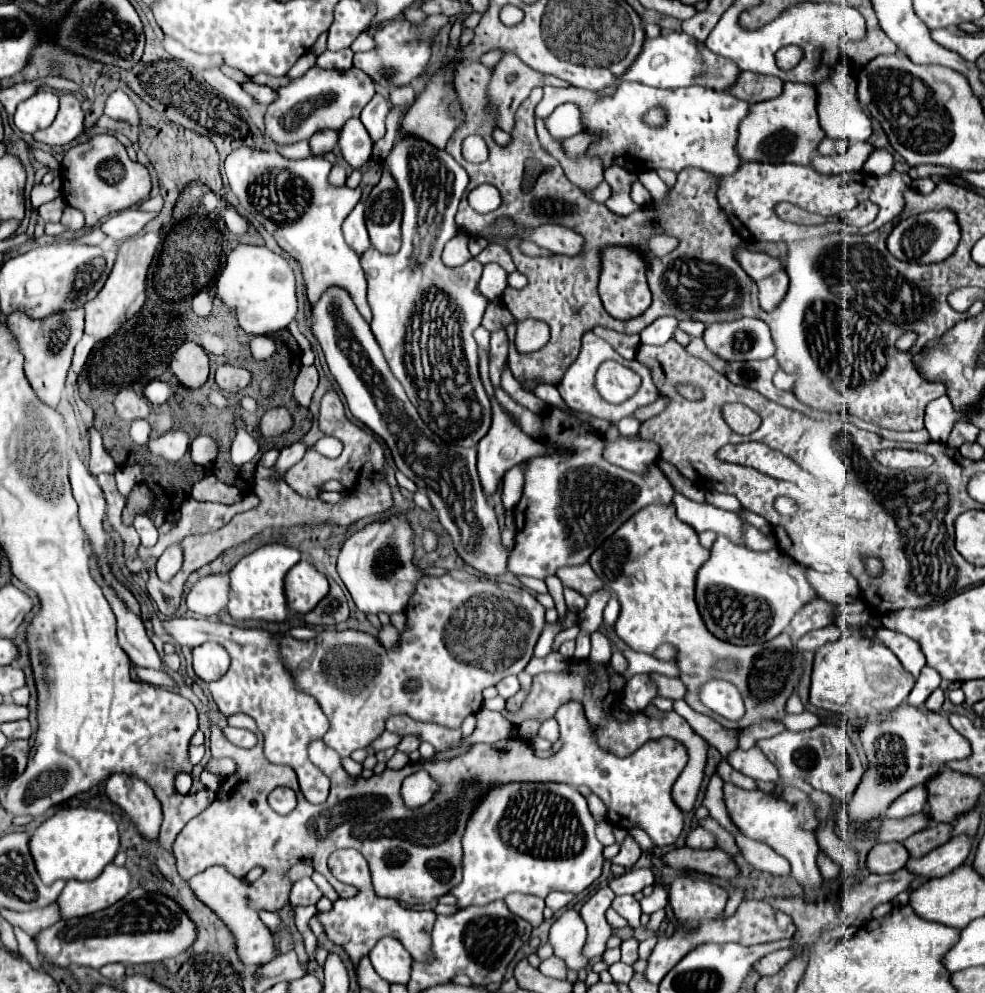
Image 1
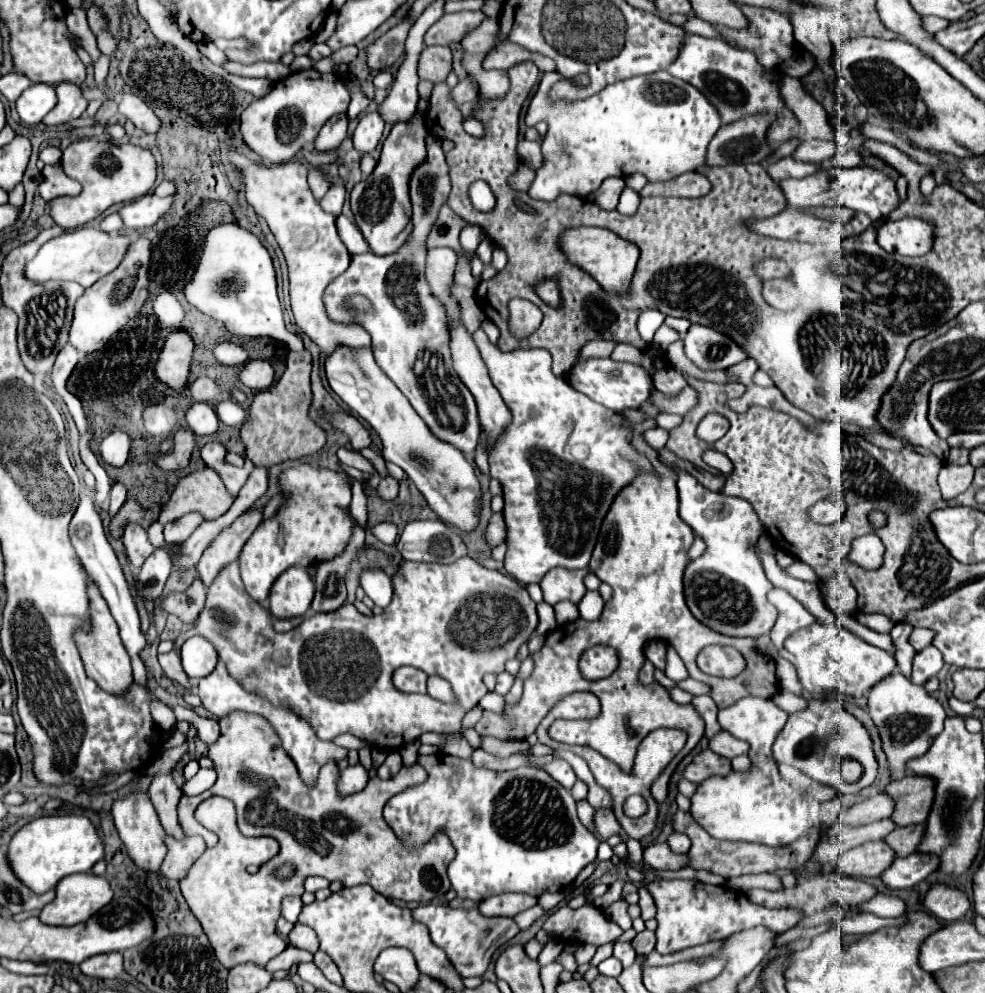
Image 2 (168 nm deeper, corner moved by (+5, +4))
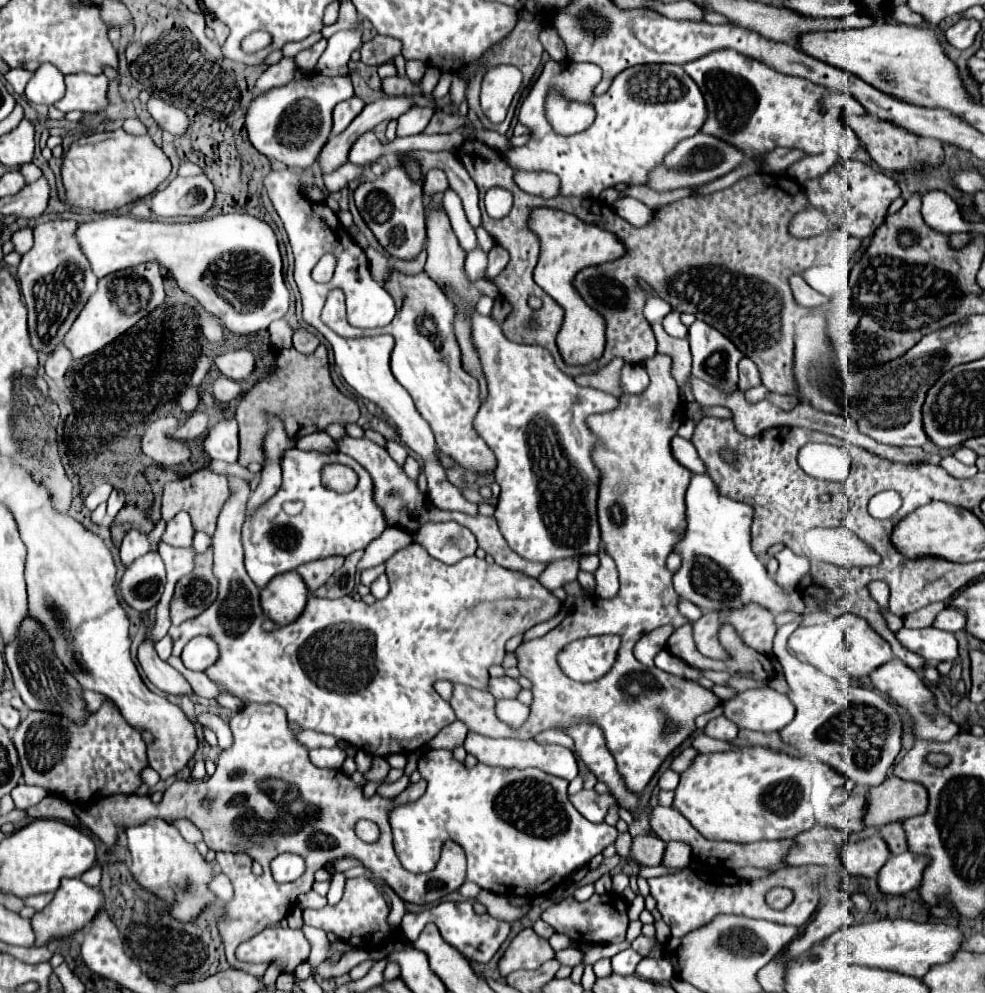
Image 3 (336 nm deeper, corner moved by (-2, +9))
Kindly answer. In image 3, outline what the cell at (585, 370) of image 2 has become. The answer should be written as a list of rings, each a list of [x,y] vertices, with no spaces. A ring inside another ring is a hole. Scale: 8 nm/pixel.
[[[625,364],[623,374],[621,374],[621,382],[623,382],[625,394],[639,394],[649,386],[649,376],[643,366]]]

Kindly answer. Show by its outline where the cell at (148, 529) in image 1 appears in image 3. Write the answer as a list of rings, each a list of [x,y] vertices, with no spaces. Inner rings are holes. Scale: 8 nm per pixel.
[[[131,530],[127,532],[127,536],[123,538],[121,542],[121,548],[119,548],[119,560],[123,566],[129,566],[135,558],[143,556],[149,552],[149,542],[147,542],[147,536],[141,534],[139,530]]]

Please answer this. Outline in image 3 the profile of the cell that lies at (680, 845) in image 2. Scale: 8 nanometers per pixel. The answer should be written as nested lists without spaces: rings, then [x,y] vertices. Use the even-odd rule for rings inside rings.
[[[669,842],[661,862],[667,870],[681,870],[691,864],[691,848],[683,842]]]

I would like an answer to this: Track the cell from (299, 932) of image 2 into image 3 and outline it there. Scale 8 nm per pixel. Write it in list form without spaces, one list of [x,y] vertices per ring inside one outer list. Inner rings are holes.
[[[271,926],[237,948],[241,962],[277,964],[281,972],[293,974],[309,958],[309,942],[301,930]]]

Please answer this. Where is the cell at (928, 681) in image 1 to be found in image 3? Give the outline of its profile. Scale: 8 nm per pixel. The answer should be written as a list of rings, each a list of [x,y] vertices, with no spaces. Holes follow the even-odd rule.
[[[933,626],[919,628],[919,630],[901,628],[897,632],[897,638],[905,648],[927,658],[931,664],[939,664],[943,660],[955,660],[959,656],[955,634],[943,632]]]

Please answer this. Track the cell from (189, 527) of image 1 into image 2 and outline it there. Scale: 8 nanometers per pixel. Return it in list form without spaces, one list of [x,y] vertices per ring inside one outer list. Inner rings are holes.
[[[196,511],[186,513],[180,519],[165,524],[163,531],[164,539],[168,543],[184,543],[196,531],[196,527],[202,521],[204,521],[204,517],[200,513],[196,513]]]

